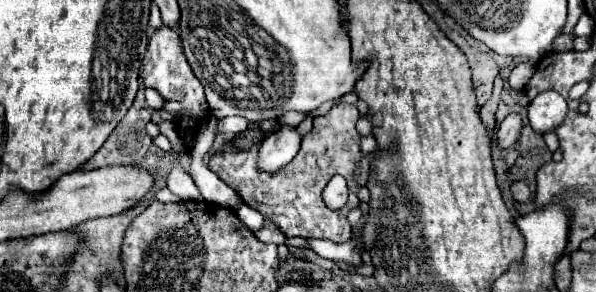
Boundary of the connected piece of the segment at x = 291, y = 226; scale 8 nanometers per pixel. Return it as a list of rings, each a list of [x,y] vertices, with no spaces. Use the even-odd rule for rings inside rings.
[[[337,105],[329,113],[313,119],[313,129],[303,137],[303,145],[295,159],[287,163],[277,173],[263,173],[257,167],[257,151],[260,143],[251,143],[249,149],[239,149],[235,141],[225,141],[221,151],[211,155],[209,169],[219,175],[249,207],[259,211],[265,219],[273,221],[287,237],[303,237],[303,239],[331,239],[331,241],[347,241],[351,237],[351,225],[347,221],[347,213],[359,207],[355,183],[355,163],[363,157],[359,149],[359,133],[355,123],[359,119],[359,111],[355,105]],[[333,175],[343,175],[349,187],[349,201],[343,209],[331,211],[325,207],[321,199],[323,187],[329,183]]]

